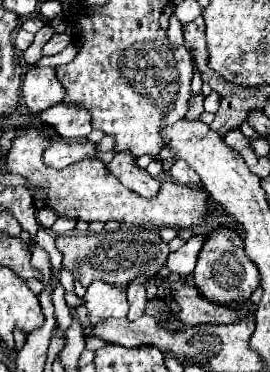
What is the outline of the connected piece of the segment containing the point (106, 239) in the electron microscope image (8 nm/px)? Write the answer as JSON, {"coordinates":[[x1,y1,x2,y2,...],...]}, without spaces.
{"coordinates":[[123,225,117,231,101,231,101,233,85,233,85,235,59,235,55,239,57,249,63,253,63,267,71,271,83,287,89,287,91,281,103,279,109,283,125,285,137,275,153,277,169,255,167,243,161,241,157,229,129,227]]}

